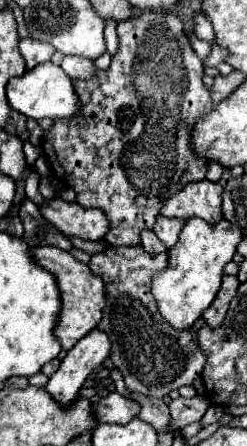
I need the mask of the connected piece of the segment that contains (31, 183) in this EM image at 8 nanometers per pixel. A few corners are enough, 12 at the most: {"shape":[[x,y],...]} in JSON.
{"shape":[[30,166],[25,194],[36,205],[44,202],[38,190],[40,178]]}

